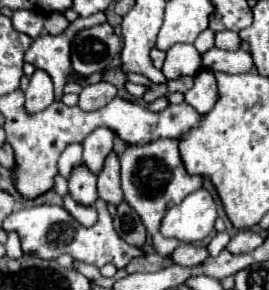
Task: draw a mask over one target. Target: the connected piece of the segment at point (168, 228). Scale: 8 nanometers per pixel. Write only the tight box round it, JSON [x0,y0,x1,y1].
[160,189,216,243]

